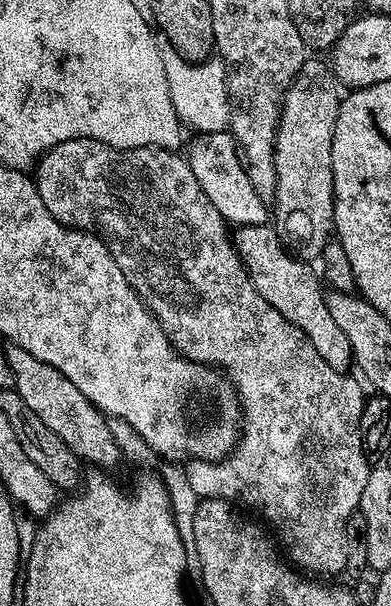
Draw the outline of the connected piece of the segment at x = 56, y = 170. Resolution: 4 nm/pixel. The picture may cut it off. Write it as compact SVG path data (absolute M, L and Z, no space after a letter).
M70 139L39 156L33 167L33 178L35 187L41 193L41 201L45 201L45 209L49 209L49 213L53 213L53 217L57 221L61 221L61 225L76 231L90 231L107 244L121 273L125 273L125 281L129 281L129 285L139 294L146 307L154 313L155 320L161 325L161 329L167 334L167 340L175 346L175 350L195 363L205 363L222 369L235 384L243 409L243 422L238 444L234 452L226 459L214 461L193 459L186 464L188 481L195 494L199 495L200 499L235 501L235 498L239 498L245 506L260 511L275 526L274 534L277 539L277 534L279 534L278 542L281 547L281 542L283 542L282 550L284 552L287 550L291 554L290 562L296 568L307 573L314 573L319 577L331 577L327 575L335 575L338 571L346 572L345 525L351 514L359 510L361 493L365 493L365 481L369 470L369 456L363 450L363 434L361 433L365 394L363 395L362 389L359 388L360 380L358 378L356 378L357 380L350 379L352 377L350 374L333 369L333 365L327 364L319 356L317 349L313 349L313 345L309 345L309 337L305 337L305 333L301 333L301 329L297 329L297 325L285 321L285 317L281 317L281 313L277 313L277 309L273 309L273 305L269 305L269 301L265 301L265 297L261 297L261 293L257 293L247 271L243 268L243 262L239 259L239 253L235 250L229 231L227 235L227 230L229 230L227 220L221 217L221 213L217 213L213 201L209 201L209 197L205 197L205 189L201 189L201 185L197 185L197 177L193 177L193 169L187 164L186 158L174 151L166 151L163 147L142 147L132 151L118 151L117 148L105 145L96 139Z

